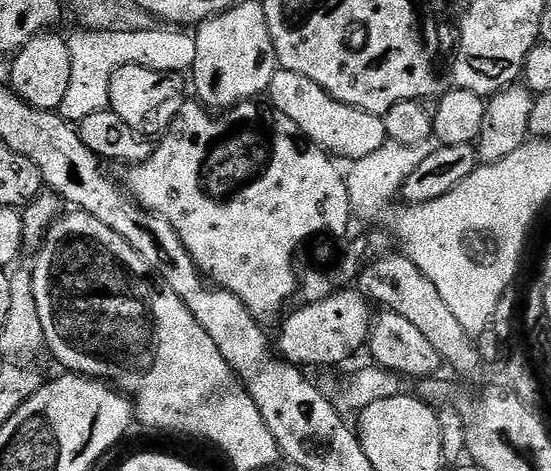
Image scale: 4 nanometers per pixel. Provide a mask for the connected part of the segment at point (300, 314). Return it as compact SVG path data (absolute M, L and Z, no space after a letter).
M336 289L322 301L304 303L280 327L279 354L301 369L336 367L346 362L359 347L361 350L367 344L368 330L374 318L371 309L369 300L356 289Z

